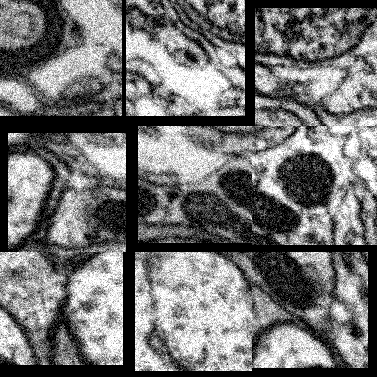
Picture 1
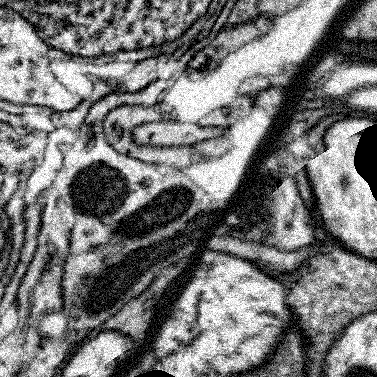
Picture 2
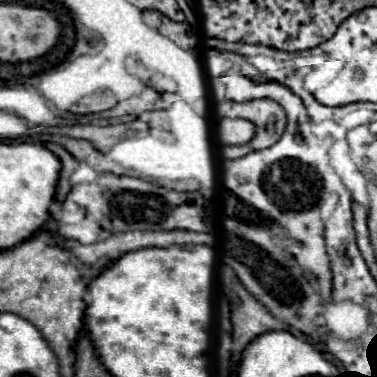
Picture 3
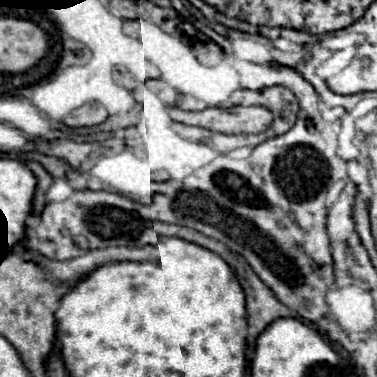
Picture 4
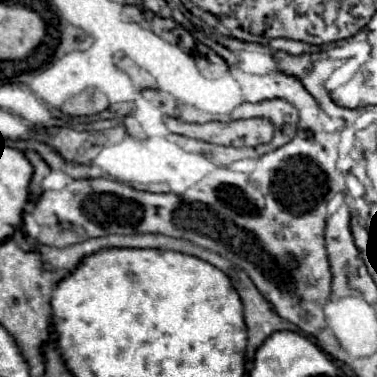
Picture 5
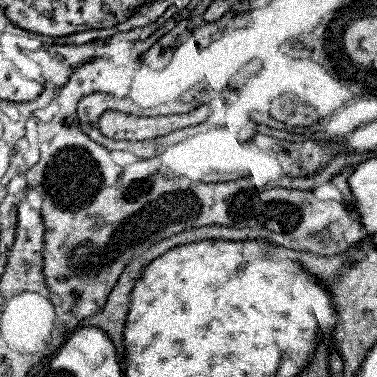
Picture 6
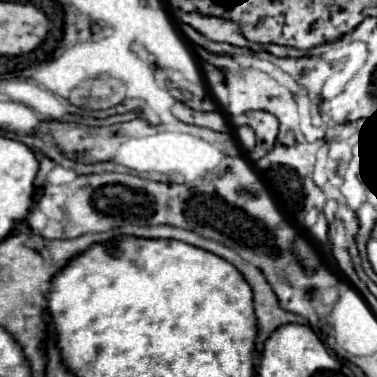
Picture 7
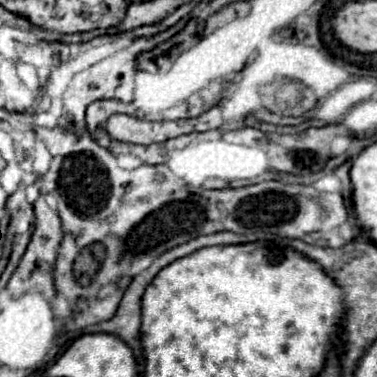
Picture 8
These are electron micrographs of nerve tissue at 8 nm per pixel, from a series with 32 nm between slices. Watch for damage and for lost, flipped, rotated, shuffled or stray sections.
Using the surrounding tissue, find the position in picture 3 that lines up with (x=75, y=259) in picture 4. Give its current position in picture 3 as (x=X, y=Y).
(x=98, y=243)

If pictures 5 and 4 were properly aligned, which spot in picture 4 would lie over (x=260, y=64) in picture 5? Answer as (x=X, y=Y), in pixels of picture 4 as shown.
(x=259, y=51)

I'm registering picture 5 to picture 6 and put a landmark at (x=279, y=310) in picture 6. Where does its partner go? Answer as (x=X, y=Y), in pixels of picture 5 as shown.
(x=92, y=318)

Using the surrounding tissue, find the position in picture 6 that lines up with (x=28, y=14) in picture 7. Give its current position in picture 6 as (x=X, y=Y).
(x=364, y=28)

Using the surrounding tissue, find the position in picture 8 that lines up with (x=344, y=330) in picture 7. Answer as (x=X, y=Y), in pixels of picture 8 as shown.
(x=38, y=341)

